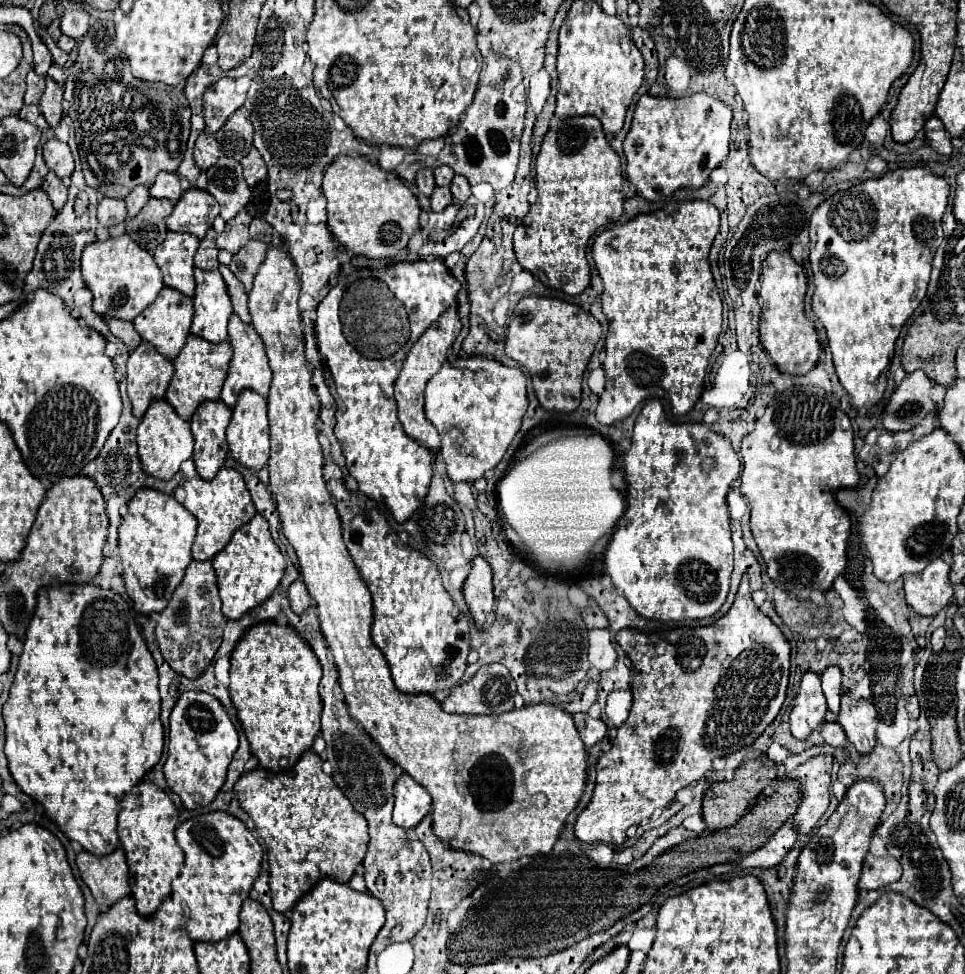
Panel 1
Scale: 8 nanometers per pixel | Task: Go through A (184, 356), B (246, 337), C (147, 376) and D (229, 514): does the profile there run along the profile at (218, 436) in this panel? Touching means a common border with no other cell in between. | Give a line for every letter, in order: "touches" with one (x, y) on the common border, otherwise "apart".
A: touches (202, 403)
B: touches (226, 404)
C: apart
D: touches (212, 478)

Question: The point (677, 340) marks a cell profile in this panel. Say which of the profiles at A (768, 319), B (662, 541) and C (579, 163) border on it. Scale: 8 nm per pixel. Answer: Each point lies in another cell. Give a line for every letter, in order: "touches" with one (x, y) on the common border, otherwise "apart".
A: apart
B: touches (652, 399)
C: touches (605, 227)

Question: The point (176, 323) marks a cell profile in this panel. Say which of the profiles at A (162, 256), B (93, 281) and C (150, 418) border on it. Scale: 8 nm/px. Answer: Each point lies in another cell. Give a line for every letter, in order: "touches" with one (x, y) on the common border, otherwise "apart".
A: touches (179, 291)
B: touches (149, 305)
C: apart

